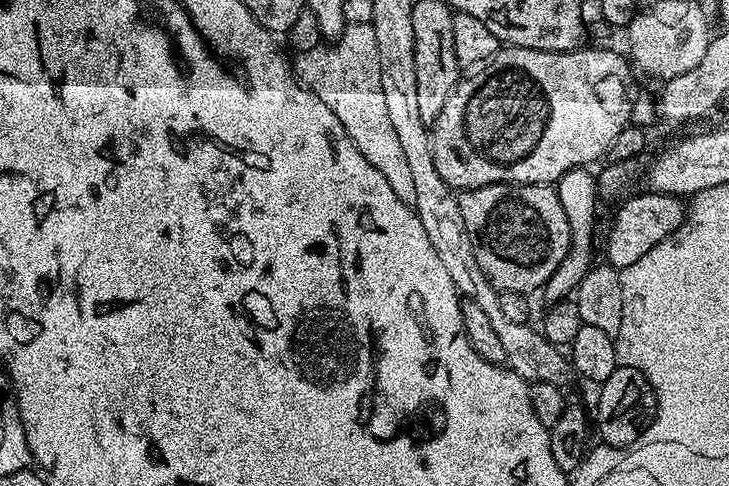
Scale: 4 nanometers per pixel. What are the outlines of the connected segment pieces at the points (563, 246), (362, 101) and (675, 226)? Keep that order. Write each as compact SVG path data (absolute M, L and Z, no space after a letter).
M491 184L481 188L470 188L459 193L460 209L462 210L462 222L466 222L466 230L474 241L474 254L478 258L478 266L486 274L486 278L497 292L523 292L532 294L532 291L543 289L544 283L554 274L558 264L566 258L568 247L571 244L570 223L567 222L566 213L562 210L557 189L551 184Z
M348 24L337 41L297 53L292 65L293 75L337 115L351 141L365 154L366 160L381 171L386 182L393 187L394 194L414 205L415 185L411 169L403 156L402 145L391 125L386 98L383 97L378 40L372 24Z
M640 190L637 196L631 196L629 195L623 201L625 204L617 210L616 217L613 218L612 225L608 228L608 241L604 244L604 252L608 255L605 256L607 263L617 270L626 266L634 266L638 258L650 254L650 250L658 246L658 242L662 242L680 229L680 224L686 215L686 208L681 197L667 196L661 192L647 190Z

